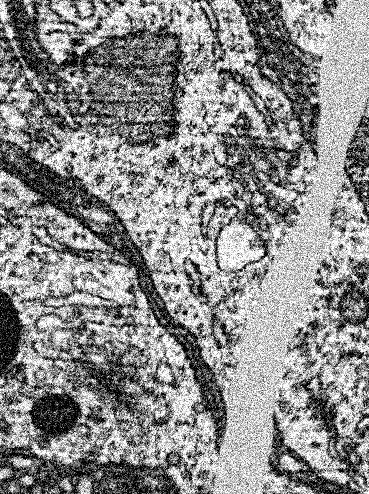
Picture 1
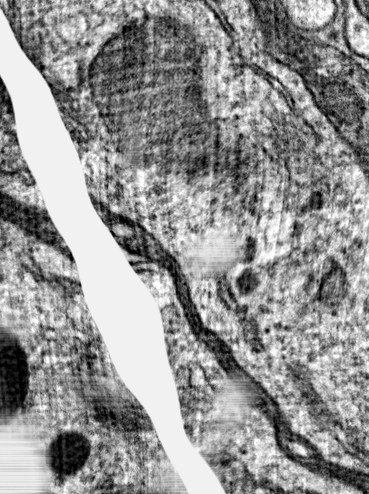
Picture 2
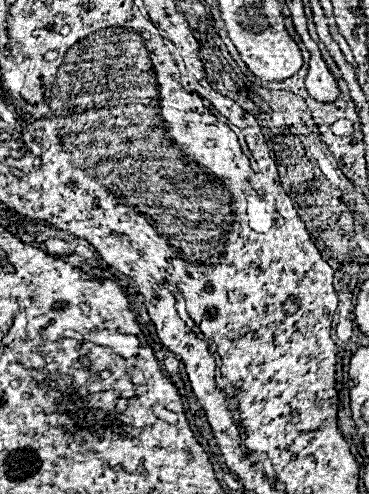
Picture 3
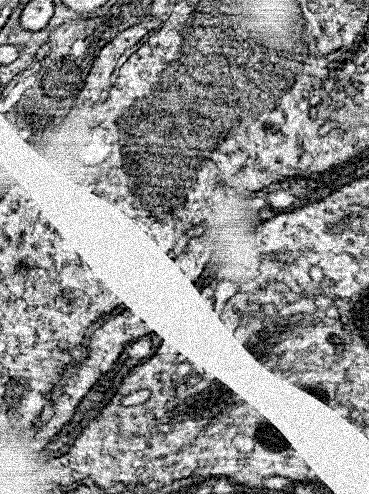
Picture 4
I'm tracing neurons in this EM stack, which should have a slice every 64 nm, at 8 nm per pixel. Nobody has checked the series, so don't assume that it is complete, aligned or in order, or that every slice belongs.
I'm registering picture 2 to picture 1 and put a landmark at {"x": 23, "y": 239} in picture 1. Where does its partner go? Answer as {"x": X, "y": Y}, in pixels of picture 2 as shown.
{"x": 12, "y": 268}

